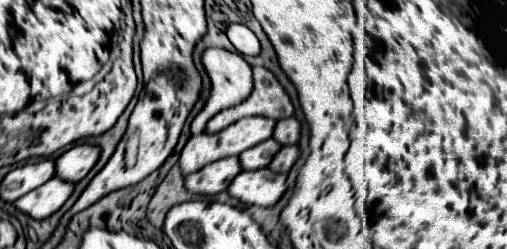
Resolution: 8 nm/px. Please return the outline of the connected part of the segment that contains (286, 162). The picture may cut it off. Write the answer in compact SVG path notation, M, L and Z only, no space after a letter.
M286 145L274 155L274 159L272 159L272 163L268 167L272 171L278 171L278 173L288 173L292 169L292 165L296 163L298 155L300 155L300 147L298 145Z

